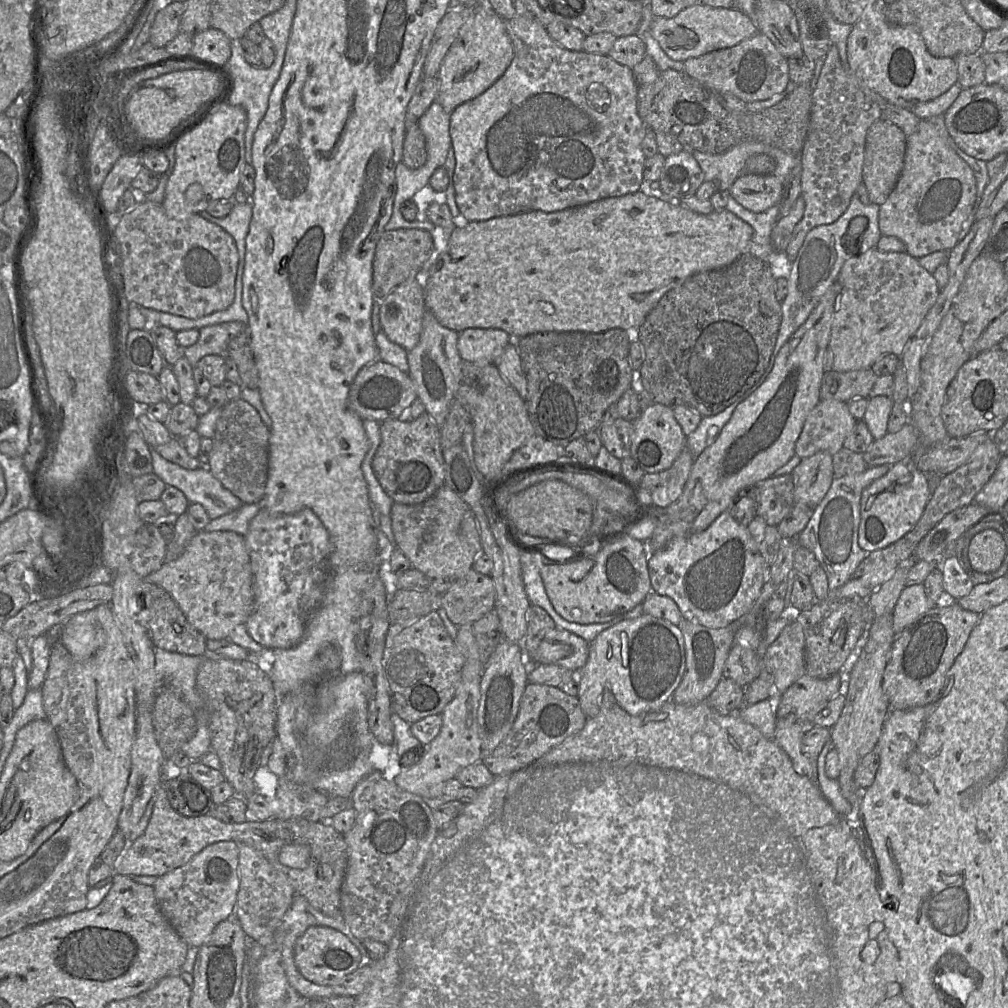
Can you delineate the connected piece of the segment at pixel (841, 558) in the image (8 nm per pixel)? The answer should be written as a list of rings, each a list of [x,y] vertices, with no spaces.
[[[879,465],[869,467],[859,474],[834,477],[828,492],[812,509],[806,527],[798,535],[797,545],[807,548],[815,555],[826,573],[830,591],[845,584],[866,557],[867,552],[858,543],[861,494],[871,483],[885,475],[889,467],[890,465]]]

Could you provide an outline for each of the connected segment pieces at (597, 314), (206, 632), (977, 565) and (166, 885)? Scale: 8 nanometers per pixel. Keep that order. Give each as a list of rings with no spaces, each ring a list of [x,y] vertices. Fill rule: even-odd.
[[[641,191],[618,197],[608,197],[582,206],[553,212],[532,210],[484,221],[471,221],[463,227],[456,226],[449,233],[448,246],[445,251],[435,257],[433,249],[427,261],[427,270],[421,276],[425,306],[440,324],[458,333],[467,328],[502,329],[510,336],[517,337],[553,331],[599,333],[614,328],[634,332],[662,296],[688,277],[725,267],[742,254],[752,251],[752,236],[752,227],[726,209],[713,211],[706,215],[698,214],[674,200],[647,196]]]
[[[199,531],[197,532],[189,541],[188,545],[182,552],[182,554],[176,559],[170,562],[164,562],[162,566],[150,573],[145,577],[145,580],[156,584],[161,587],[169,596],[176,602],[182,613],[185,615],[187,621],[200,633],[204,635],[204,637],[209,640],[222,640],[228,639],[232,630],[238,625],[245,625],[247,619],[253,613],[255,608],[255,595],[254,595],[254,576],[251,566],[250,555],[246,546],[246,541],[244,536],[231,532],[231,531],[214,531],[214,532],[206,532]]]
[[[985,529],[971,538],[964,553],[968,569],[978,575],[989,575],[1001,567],[1007,553],[1007,545],[999,531]]]
[[[216,842],[185,865],[158,877],[153,885],[161,913],[188,947],[201,947],[220,922],[234,915],[239,889],[238,857],[235,842]]]

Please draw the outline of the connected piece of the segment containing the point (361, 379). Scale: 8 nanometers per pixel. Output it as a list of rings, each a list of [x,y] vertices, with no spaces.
[[[377,360],[363,367],[351,383],[348,401],[351,409],[362,419],[379,423],[390,419],[401,419],[404,412],[417,399],[415,384],[409,373]]]

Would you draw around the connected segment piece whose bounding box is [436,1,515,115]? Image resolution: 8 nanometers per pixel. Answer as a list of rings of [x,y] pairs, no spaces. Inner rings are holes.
[[[486,1],[481,2],[461,28],[441,63],[436,101],[450,115],[457,106],[492,86],[506,72],[514,55],[514,45],[507,33],[505,20],[491,11]]]

